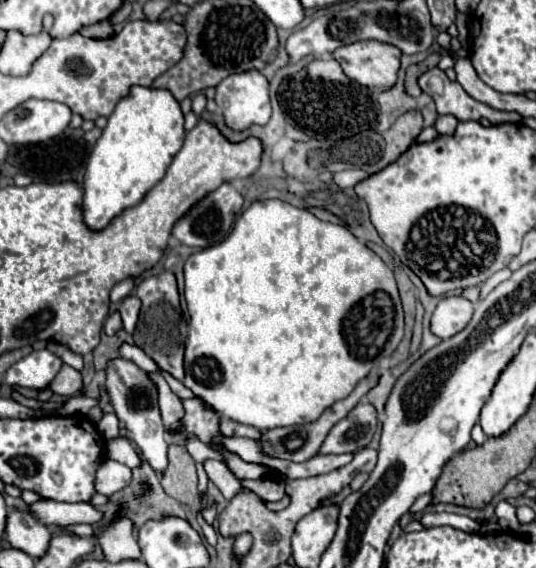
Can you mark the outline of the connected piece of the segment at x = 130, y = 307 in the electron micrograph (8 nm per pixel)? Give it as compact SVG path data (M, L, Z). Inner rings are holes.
M130 294L128 298L124 298L120 304L118 304L118 310L122 314L122 322L124 322L124 330L126 332L134 332L136 328L136 322L138 322L138 314L140 314L140 300Z

